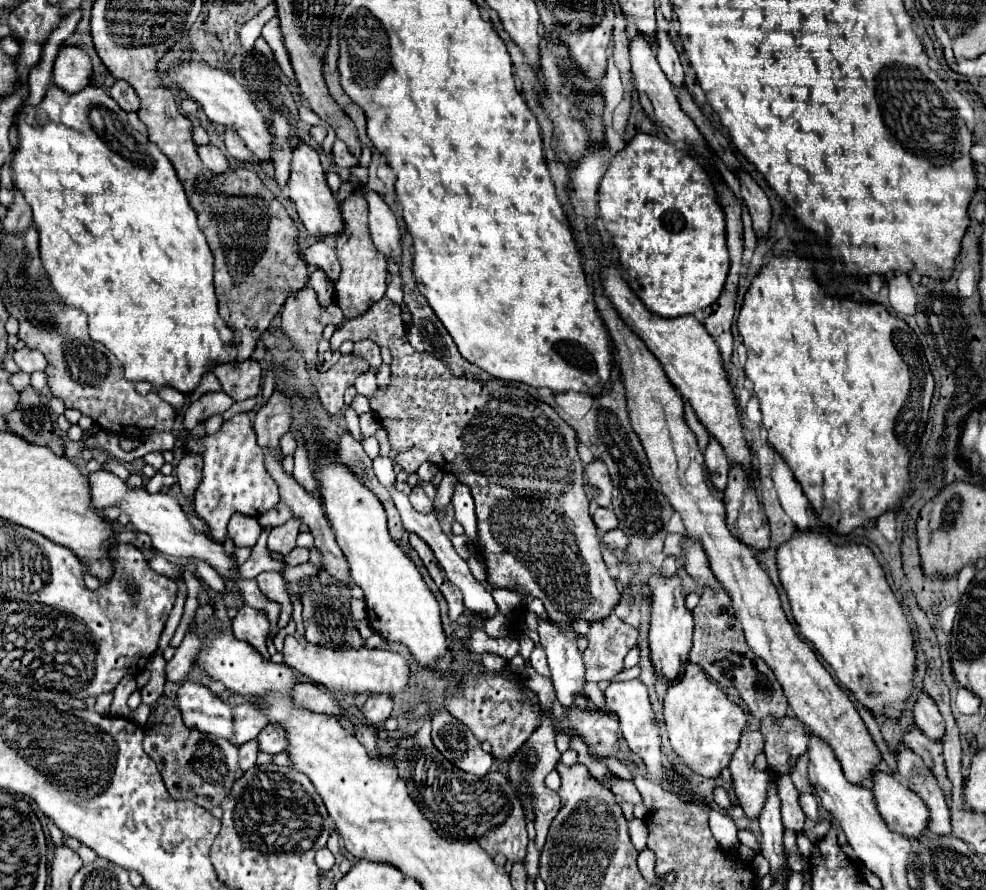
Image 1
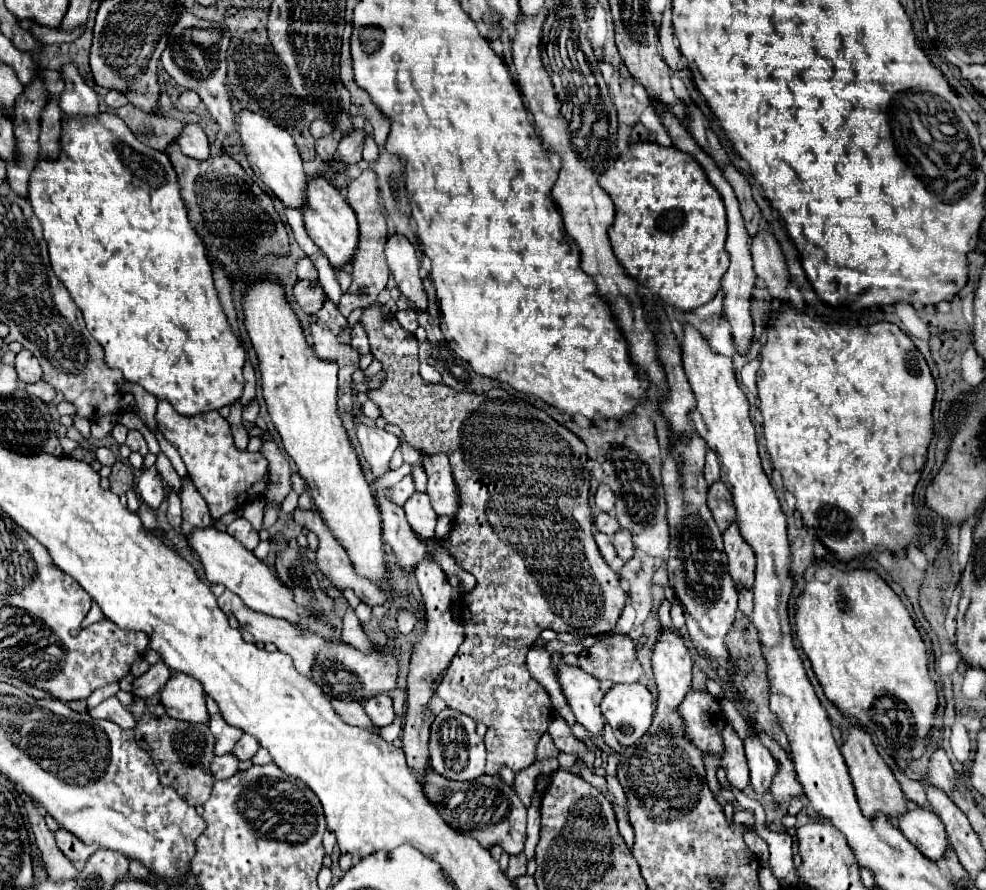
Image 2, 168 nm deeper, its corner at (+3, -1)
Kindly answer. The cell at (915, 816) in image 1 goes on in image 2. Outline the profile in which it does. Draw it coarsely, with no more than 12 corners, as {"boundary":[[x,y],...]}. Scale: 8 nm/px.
{"boundary":[[911,805],[901,833],[931,861],[945,859],[945,825]]}

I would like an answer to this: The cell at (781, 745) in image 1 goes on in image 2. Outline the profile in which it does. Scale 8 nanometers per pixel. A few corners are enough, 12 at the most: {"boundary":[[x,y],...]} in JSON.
{"boundary":[[765,733],[763,745],[779,769],[773,777],[773,801],[783,805],[803,795],[791,757]]}

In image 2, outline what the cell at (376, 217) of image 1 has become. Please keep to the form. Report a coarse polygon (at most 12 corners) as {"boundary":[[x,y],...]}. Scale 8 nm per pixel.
{"boundary":[[389,237],[385,255],[399,291],[427,311],[415,247]]}

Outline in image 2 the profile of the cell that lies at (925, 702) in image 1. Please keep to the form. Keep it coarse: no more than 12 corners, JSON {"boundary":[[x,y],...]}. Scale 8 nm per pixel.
{"boundary":[[943,749],[933,751],[929,781],[945,795],[955,791],[955,771]]}

